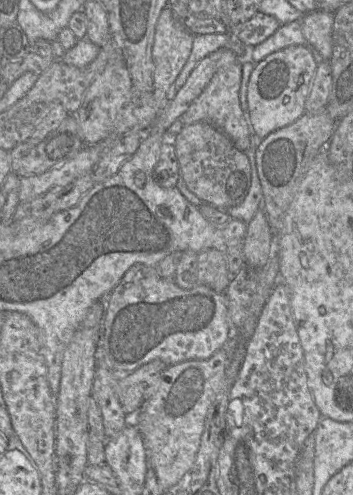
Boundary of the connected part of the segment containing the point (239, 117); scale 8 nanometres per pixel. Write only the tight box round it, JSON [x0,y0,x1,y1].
[181,60,250,152]

